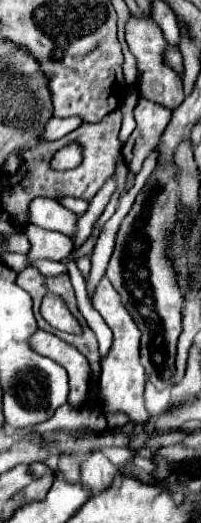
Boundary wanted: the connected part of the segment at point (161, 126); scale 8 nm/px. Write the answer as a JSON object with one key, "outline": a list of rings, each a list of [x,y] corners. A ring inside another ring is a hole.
{"outline":[[[146,99],[138,101],[134,109],[134,117],[138,125],[122,149],[122,157],[132,173],[140,173],[142,163],[148,157],[146,151],[148,149],[154,151],[154,147],[160,143],[160,135],[164,133],[170,121],[170,113],[172,113],[170,109],[160,107],[152,101],[146,101]],[[136,165],[140,165],[140,169],[136,169]]]}

